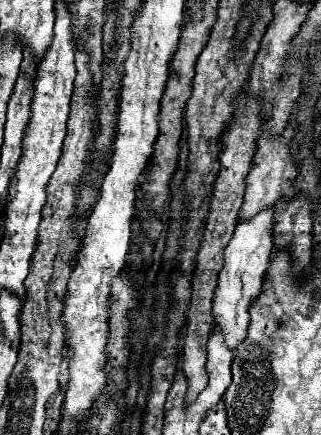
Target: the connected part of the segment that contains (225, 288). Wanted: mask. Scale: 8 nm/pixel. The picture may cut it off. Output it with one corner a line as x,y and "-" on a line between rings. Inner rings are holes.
262,210
254,218
238,222
234,236
224,250
224,266
218,274
218,288
214,296
212,314
216,320
216,330
220,330
228,350
232,352
240,346
240,342
244,342
246,330
250,326
248,308
254,302
254,298
258,298
258,294
262,292
262,278
272,254
272,238
270,238
272,224
274,224
274,210

